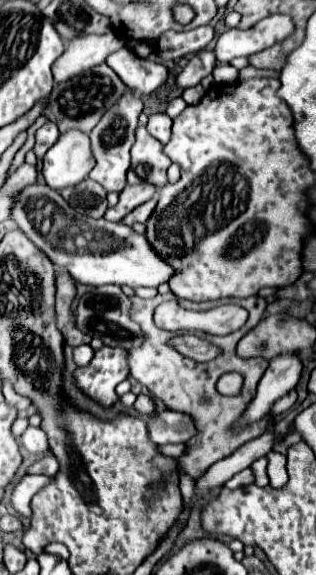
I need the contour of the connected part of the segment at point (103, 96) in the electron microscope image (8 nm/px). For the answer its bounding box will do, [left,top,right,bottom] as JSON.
[46,65,126,133]

